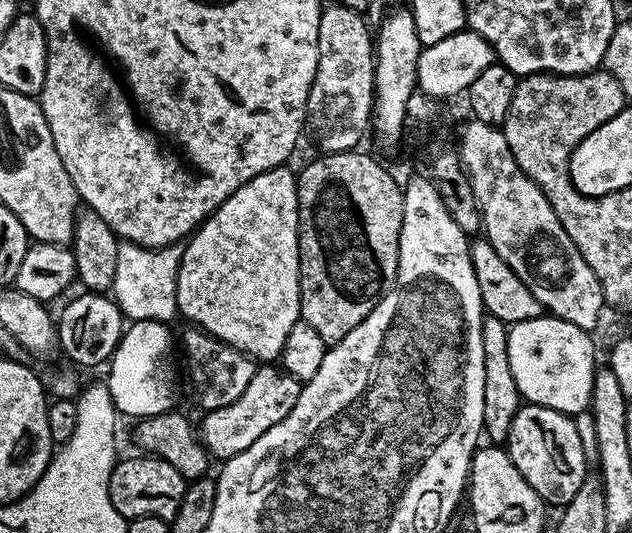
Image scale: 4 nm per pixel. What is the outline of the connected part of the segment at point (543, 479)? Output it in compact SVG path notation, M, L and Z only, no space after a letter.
M528 402L520 406L517 417L513 417L505 444L508 457L513 465L517 465L517 473L521 473L521 477L533 485L544 503L556 509L566 507L573 497L577 497L577 489L581 489L589 474L587 451L583 448L583 439L574 421L570 414Z

